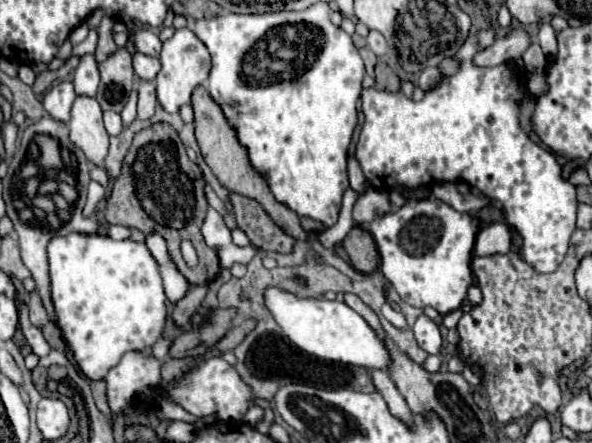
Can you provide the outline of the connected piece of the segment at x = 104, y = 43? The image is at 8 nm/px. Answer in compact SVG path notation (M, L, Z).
M104 16L102 24L100 24L100 30L98 30L98 34L100 34L98 48L94 52L94 56L98 56L100 62L104 62L112 52L118 50L116 44L114 44L114 38L112 38L112 26L114 26L114 20L108 18L108 16Z

